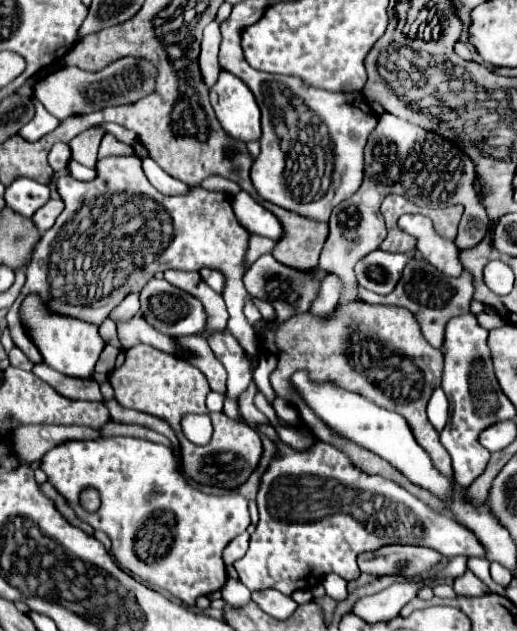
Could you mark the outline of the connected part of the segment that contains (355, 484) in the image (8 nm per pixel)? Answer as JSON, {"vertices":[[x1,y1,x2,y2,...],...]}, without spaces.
{"vertices":[[257,424,255,430,273,438,279,446,279,454,273,458,273,462,269,464,267,472,261,478,261,488,257,494,259,524,257,530,251,534,249,550,241,560,235,562,239,580,251,592,275,588,291,596,295,590,313,588,329,572,335,572,345,580,353,580,359,576,357,554,373,552,375,548,385,544,429,546,433,550,439,550,445,558,455,558,455,556,485,558,487,554,485,546,479,542,475,534,471,534,471,530,455,522,451,516,435,514,433,510,429,510,427,504,423,504,419,498,409,494,399,484,383,476,371,476,361,472,335,446,325,442,315,442,311,448,303,452,295,452,279,440,271,424]]}

